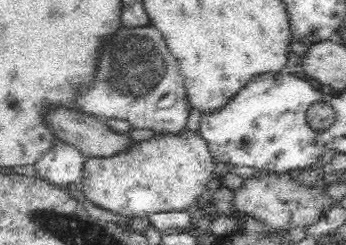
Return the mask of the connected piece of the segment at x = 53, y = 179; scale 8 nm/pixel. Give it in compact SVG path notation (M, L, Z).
M57 139L55 146L34 162L34 169L54 187L66 189L79 182L85 161L86 158L75 146Z

